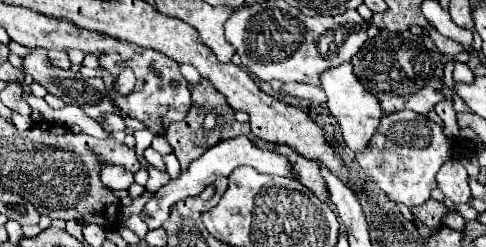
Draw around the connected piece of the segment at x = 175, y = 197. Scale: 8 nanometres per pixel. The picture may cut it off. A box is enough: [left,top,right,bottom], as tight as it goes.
[139,136,295,230]

